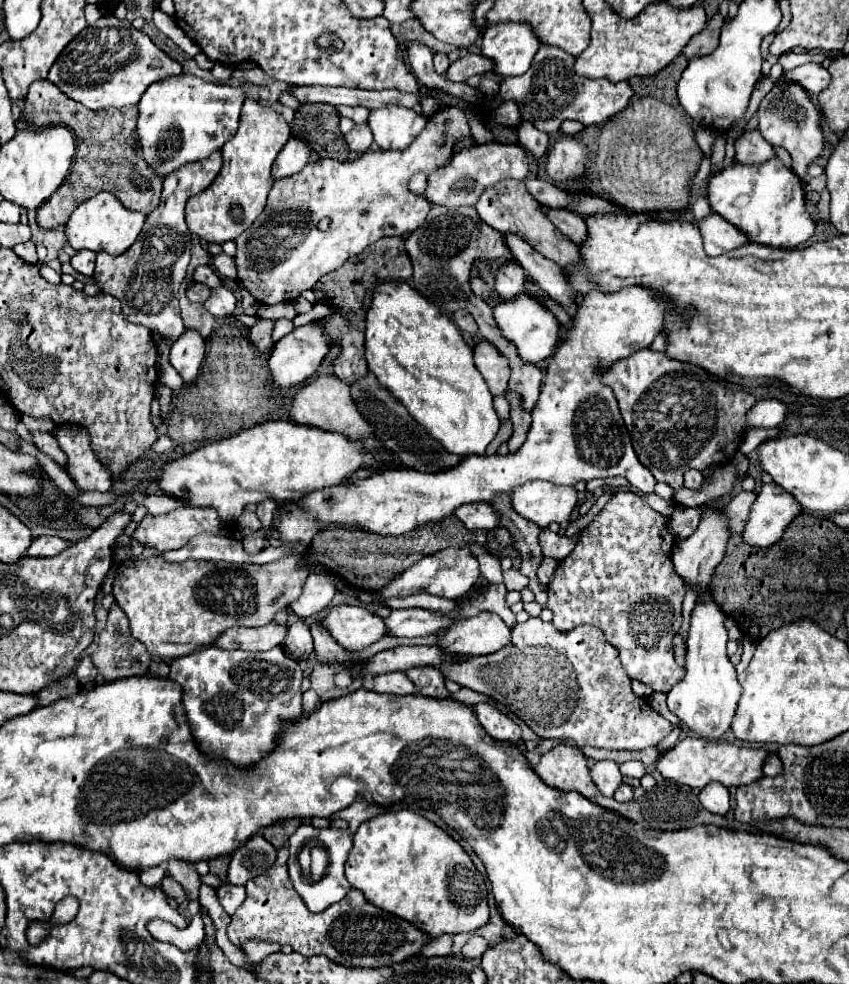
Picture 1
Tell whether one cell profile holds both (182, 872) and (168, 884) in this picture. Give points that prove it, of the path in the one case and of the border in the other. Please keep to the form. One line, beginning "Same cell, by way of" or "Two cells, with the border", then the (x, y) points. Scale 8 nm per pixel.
Two cells, with the border (167, 874), (170, 875), (170, 877), (173, 877), (176, 881), (178, 881), (178, 883), (184, 888), (184, 891), (187, 895), (187, 899)

